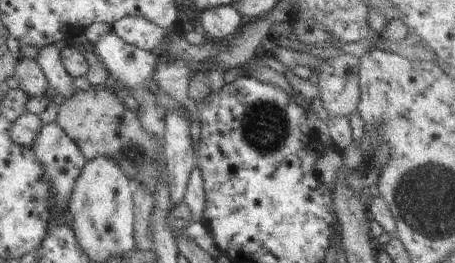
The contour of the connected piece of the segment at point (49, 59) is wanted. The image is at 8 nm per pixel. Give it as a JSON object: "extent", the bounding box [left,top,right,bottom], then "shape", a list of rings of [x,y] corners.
{"extent":[35,45,78,103],"shape":[[[54,45],[40,49],[35,61],[41,67],[48,85],[55,91],[58,102],[63,103],[63,101],[74,97],[78,89],[75,89],[75,85],[73,85],[74,79],[63,68],[60,61],[60,51]]]}

